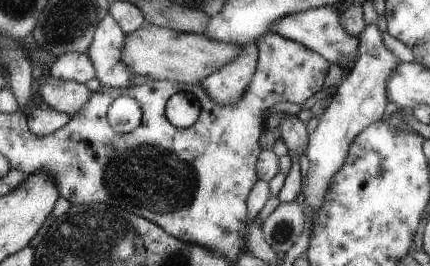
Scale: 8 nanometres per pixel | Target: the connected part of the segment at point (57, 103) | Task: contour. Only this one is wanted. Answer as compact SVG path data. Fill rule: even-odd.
M47 73L39 81L39 95L51 108L74 116L78 114L93 96L89 87L75 80L50 77Z

